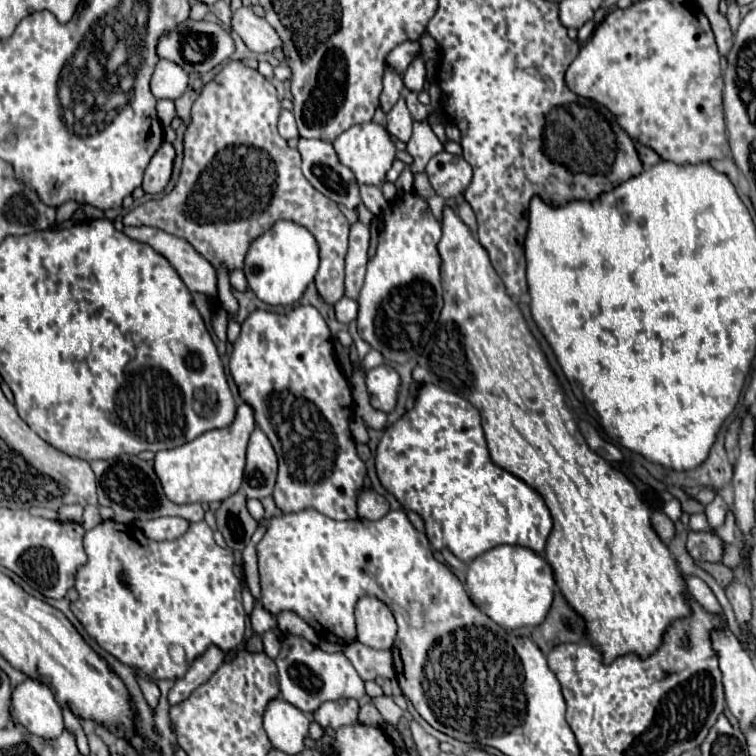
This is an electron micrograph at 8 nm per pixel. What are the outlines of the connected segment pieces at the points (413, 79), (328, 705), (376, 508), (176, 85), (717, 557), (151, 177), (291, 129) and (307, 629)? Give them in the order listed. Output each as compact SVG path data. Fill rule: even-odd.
M415 58L409 68L403 72L403 82L409 90L421 92L423 84L425 84L425 66L423 66L423 58Z
M353 698L339 700L339 702L331 700L331 702L323 702L313 712L313 720L323 728L337 730L339 726L345 726L345 724L357 724L357 712L359 712L359 704Z
M373 490L361 492L361 496L359 496L359 518L379 520L387 512L389 512L389 502L381 494L377 494Z
M159 60L151 76L151 92L155 98L175 100L187 90L189 76L185 70L179 70L175 62Z
M689 532L687 552L693 560L703 562L721 562L725 542L715 532Z
M163 142L161 148L153 154L149 166L145 168L143 184L141 184L141 188L145 192L149 192L149 194L163 192L163 188L167 186L167 182L171 178L173 158L175 158L175 150L173 150L171 142Z
M283 110L283 112L281 112L281 116L279 116L279 134L281 134L285 140L289 140L289 138L299 138L293 112L289 112L289 110Z
M279 612L277 614L277 622L279 622L279 630L281 632L297 634L297 636L307 638L311 644L319 644L317 632L305 620L301 620L295 612Z

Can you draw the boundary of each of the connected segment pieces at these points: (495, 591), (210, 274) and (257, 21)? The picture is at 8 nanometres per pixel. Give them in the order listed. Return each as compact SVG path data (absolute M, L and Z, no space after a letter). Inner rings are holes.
M495 546L477 556L467 570L467 588L471 600L505 630L537 626L545 620L553 600L553 568L549 562L525 546Z
M121 226L121 230L131 240L149 244L155 252L165 256L191 292L201 292L205 296L217 294L215 268L187 240L171 234L167 236L163 230L147 226Z
M241 6L239 10L233 12L231 28L243 38L247 48L257 54L265 54L271 52L273 48L281 48L275 30L269 26L265 18L255 16L251 6Z

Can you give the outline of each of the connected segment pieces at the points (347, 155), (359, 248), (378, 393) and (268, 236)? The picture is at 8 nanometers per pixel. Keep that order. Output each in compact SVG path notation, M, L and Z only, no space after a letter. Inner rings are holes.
M375 122L351 126L349 130L345 130L343 134L339 134L335 138L333 148L337 152L339 162L353 170L359 184L381 186L385 182L385 174L389 172L389 168L391 168L391 164L395 160L395 146L393 146L393 142L389 138L389 132L383 126L375 124Z
M355 222L349 232L349 250L345 258L345 296L357 300L365 278L369 258L369 226Z
M381 364L365 372L365 382L371 398L371 406L385 414L393 412L397 406L397 396L401 388L401 376L393 366Z
M281 220L251 244L243 272L247 276L249 288L257 294L259 300L271 306L287 306L295 304L303 296L307 284L313 282L317 268L319 248L313 234L295 222Z

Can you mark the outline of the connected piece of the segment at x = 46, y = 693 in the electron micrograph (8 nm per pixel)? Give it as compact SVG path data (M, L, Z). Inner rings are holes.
M27 678L13 688L13 714L31 734L41 738L57 738L63 732L61 708L53 692L39 680Z

